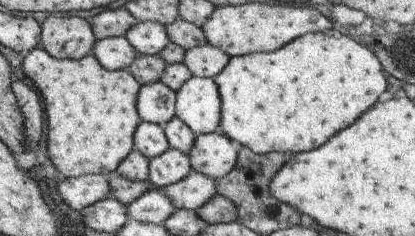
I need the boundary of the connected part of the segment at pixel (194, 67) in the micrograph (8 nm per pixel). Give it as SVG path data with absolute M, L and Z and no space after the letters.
M208 43L186 50L184 65L193 76L216 78L216 75L228 65L230 56Z

